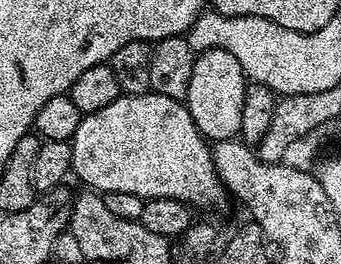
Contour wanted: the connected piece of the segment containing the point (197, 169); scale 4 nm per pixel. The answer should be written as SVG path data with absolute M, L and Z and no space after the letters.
M148 91L138 96L127 96L122 94L115 102L111 102L111 106L103 106L103 110L95 110L88 114L82 115L79 122L79 130L75 130L72 141L73 145L73 171L74 177L78 176L82 180L86 189L102 194L106 192L118 192L119 194L139 194L143 199L154 200L155 198L171 198L177 200L181 204L188 204L190 209L197 208L217 208L224 202L227 197L227 189L221 182L221 178L217 173L217 167L213 161L213 150L210 141L202 136L201 131L195 126L195 122L191 118L188 107L182 101L175 98L163 98L163 94L155 94Z

